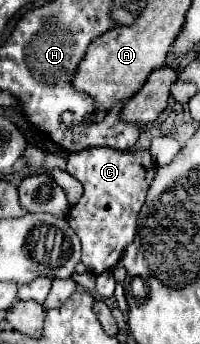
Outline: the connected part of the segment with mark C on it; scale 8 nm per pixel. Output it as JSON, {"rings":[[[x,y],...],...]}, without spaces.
{"rings":[[[91,147],[75,153],[67,153],[65,171],[83,183],[83,197],[67,213],[71,229],[79,235],[83,245],[83,265],[99,275],[111,271],[123,249],[133,241],[137,229],[137,215],[145,203],[149,191],[147,169],[155,169],[155,163],[149,161],[147,149],[137,151],[117,151],[111,147]]]}

